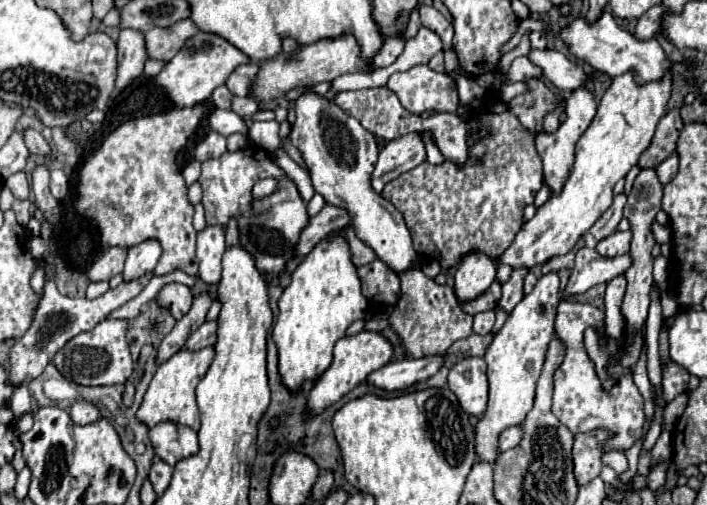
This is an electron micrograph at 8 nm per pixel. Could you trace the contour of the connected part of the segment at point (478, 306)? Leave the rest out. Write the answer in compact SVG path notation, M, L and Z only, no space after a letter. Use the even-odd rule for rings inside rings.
M493 282L483 296L479 296L479 298L467 302L467 304L461 304L461 308L463 308L463 312L475 316L475 314L485 312L485 310L495 310L499 298L501 298L501 284Z

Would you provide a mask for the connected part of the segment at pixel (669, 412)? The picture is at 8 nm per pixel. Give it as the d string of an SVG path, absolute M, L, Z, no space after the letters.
M679 394L673 402L665 406L665 428L667 428L667 422L675 422L683 414L685 406L687 406L687 394Z

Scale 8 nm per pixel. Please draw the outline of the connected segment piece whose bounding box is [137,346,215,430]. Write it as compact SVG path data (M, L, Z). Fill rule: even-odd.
M207 346L201 350L177 352L175 356L171 356L171 360L163 362L151 380L151 386L137 412L137 418L141 422L145 422L149 428L159 422L171 420L175 424L183 424L193 430L199 430L201 424L199 424L199 410L197 410L197 402L195 402L195 388L201 382L201 378L207 374L207 370L213 362L213 356L215 356L213 346Z

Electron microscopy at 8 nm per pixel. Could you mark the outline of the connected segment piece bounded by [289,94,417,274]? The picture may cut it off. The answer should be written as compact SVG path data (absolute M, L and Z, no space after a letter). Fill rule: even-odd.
M305 94L295 106L297 120L291 128L291 144L303 154L313 188L327 204L349 212L349 226L357 238L365 242L375 256L385 262L395 274L417 268L417 252L401 212L371 188L371 174L377 162L377 138L365 130L355 118L335 108L327 98Z

